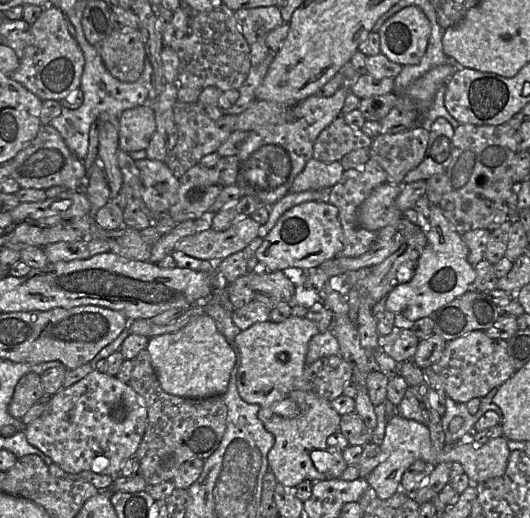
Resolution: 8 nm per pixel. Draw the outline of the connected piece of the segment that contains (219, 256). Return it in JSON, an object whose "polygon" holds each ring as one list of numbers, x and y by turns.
{"polygon":[[248,216,225,231,209,228,188,236,180,240,173,250,201,260,218,262,243,251,258,236,260,226,251,216]]}

